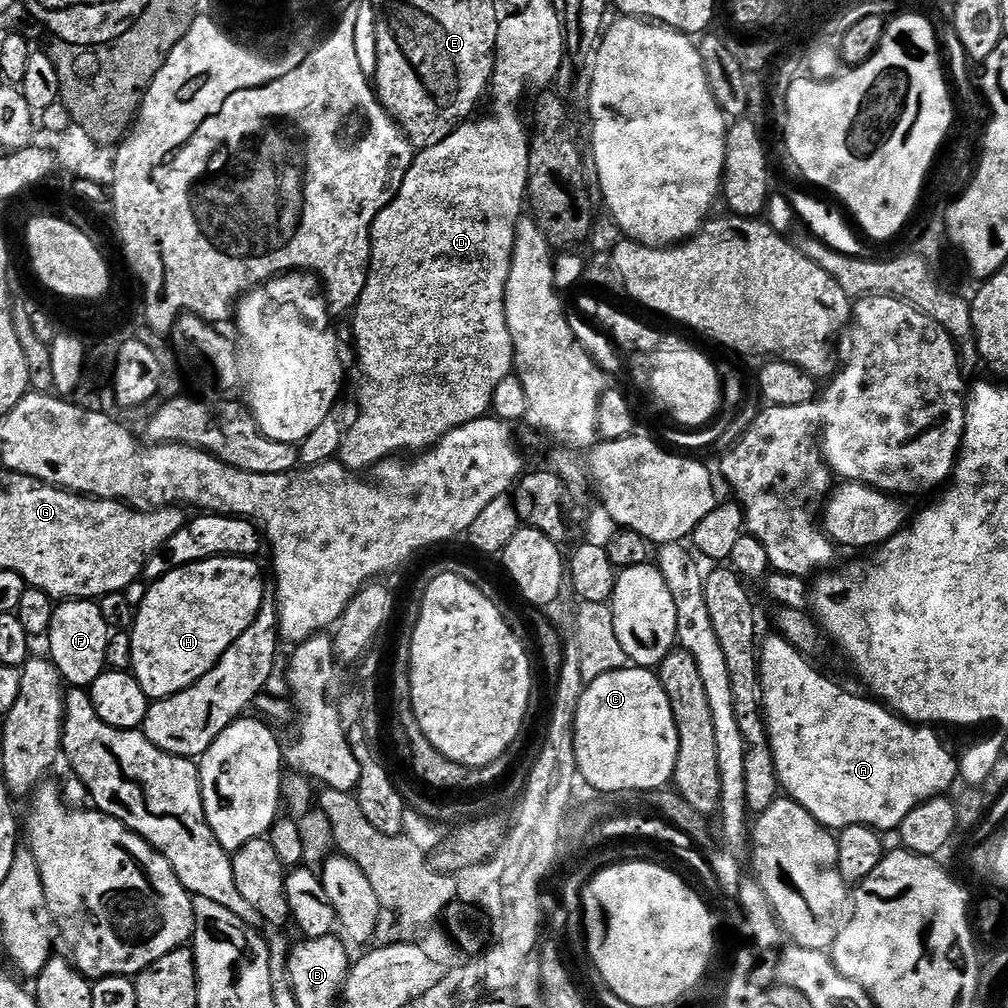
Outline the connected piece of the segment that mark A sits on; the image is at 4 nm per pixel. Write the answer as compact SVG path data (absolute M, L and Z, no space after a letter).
M778 634L758 648L760 702L768 727L781 789L800 803L823 828L870 826L881 833L900 823L922 802L945 795L956 780L956 760L932 726L913 724L867 695L855 696L812 665L813 661Z

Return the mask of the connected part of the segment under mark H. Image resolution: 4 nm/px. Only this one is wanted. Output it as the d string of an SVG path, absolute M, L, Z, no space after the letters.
M215 556L209 560L199 560L196 564L185 564L182 568L175 568L174 571L168 572L165 576L161 576L159 580L151 581L147 585L148 593L144 596L144 601L140 604L140 609L135 609L134 619L131 621L130 635L132 638L132 663L130 671L136 677L138 686L142 686L142 690L147 694L149 701L164 700L167 696L178 694L182 690L186 690L194 682L200 679L210 671L217 662L222 658L222 654L226 654L226 650L242 633L250 626L250 622L254 622L254 618L260 613L260 607L266 595L264 589L264 576L260 573L260 568L256 565L257 561L252 558L243 556Z

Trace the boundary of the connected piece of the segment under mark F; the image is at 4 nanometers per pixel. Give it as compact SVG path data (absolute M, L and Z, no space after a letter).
M65 600L55 605L55 612L46 635L46 652L65 685L91 689L95 680L106 671L109 635L110 626L106 618L102 618L102 610L97 601Z

